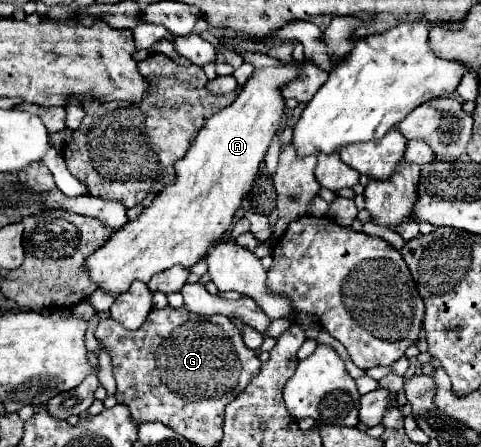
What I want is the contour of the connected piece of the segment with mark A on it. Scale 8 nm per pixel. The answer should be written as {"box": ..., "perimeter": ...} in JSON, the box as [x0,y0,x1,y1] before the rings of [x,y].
{"box":[86,62,298,296],"perimeter":[[[292,62],[280,68],[254,70],[238,98],[206,122],[186,156],[176,160],[176,182],[156,194],[152,204],[146,206],[136,220],[116,230],[112,238],[86,260],[86,270],[98,288],[118,296],[126,292],[134,280],[148,282],[156,272],[164,272],[176,264],[192,268],[206,256],[206,250],[230,230],[234,212],[258,178],[260,162],[278,132],[284,112],[280,88],[298,76],[296,66],[298,64]]]}

